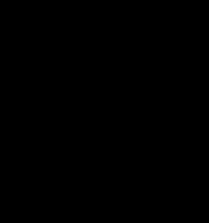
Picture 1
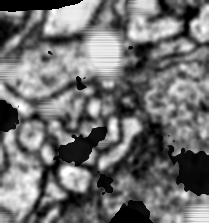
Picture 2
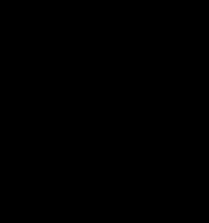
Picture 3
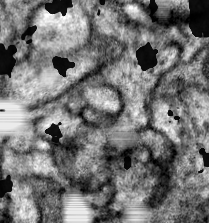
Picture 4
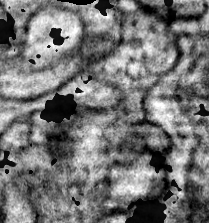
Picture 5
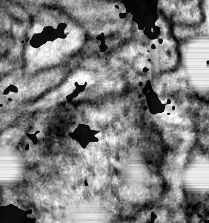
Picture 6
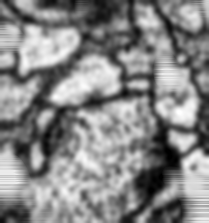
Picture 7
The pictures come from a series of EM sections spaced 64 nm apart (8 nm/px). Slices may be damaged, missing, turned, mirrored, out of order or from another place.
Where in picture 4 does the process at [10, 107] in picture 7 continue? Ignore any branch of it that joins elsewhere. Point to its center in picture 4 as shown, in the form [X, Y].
[26, 88]

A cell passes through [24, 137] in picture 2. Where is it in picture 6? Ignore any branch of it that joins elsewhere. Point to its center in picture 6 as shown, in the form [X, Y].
[7, 140]

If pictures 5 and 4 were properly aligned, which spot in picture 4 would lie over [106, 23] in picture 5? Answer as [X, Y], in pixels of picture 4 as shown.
[111, 27]

